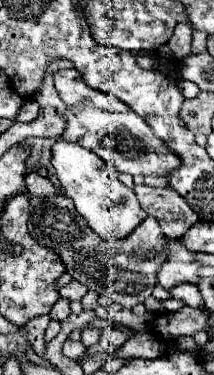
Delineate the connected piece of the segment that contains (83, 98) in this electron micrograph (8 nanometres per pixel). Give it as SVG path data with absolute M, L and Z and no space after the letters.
M75 68L55 72L55 88L61 100L67 104L67 124L61 136L65 142L73 142L95 152L107 164L131 176L169 176L171 168L179 166L179 158L167 150L167 146L151 132L141 116L135 116L127 104L113 98L111 94L89 88Z

